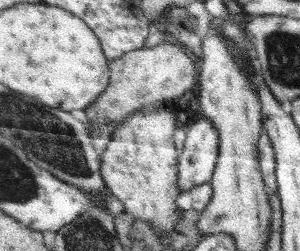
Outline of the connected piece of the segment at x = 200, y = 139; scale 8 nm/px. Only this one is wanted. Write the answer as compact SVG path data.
M207 118L189 126L183 152L179 159L179 184L186 194L194 186L212 179L219 162L219 131Z

